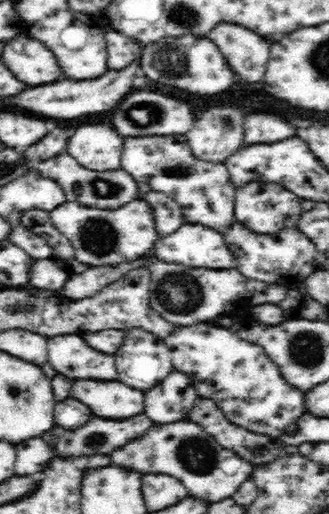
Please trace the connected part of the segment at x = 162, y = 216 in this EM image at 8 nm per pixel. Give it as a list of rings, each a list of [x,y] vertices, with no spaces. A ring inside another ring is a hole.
[[[157,191],[138,195],[142,201],[147,201],[154,212],[154,228],[161,236],[173,234],[181,224],[186,223],[181,206],[169,195]]]

